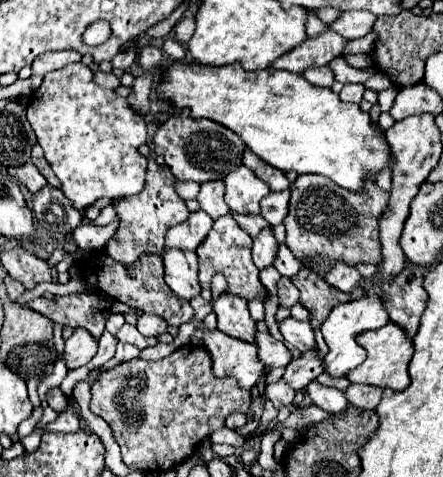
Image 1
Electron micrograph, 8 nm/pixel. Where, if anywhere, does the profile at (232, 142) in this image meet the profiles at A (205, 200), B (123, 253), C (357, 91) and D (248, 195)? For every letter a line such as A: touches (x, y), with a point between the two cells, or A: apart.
A: touches (212, 180)
B: touches (171, 171)
C: apart
D: touches (232, 172)

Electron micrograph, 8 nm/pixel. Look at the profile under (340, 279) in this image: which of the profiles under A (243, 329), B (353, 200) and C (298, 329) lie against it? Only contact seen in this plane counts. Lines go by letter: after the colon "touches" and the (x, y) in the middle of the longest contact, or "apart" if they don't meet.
A: apart
B: touches (336, 264)
C: apart

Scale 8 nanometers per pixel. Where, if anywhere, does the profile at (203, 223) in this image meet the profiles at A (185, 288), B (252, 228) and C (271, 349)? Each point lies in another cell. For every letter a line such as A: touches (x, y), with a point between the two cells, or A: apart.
A: touches (180, 249)
B: apart
C: apart

